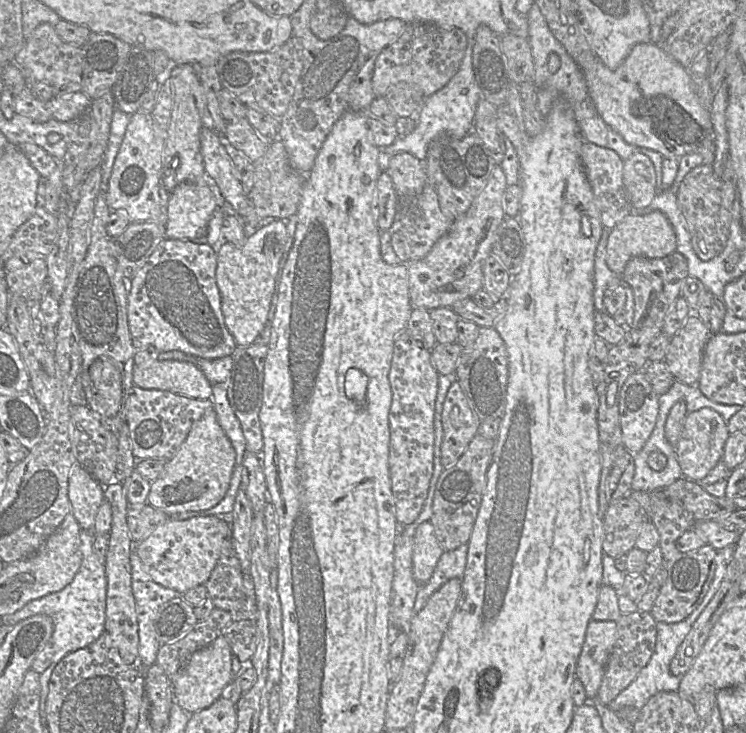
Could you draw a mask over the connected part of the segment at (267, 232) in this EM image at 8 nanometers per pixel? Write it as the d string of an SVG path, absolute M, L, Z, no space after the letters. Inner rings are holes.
M274 220L247 236L242 245L225 242L217 252L216 282L225 324L240 347L256 342L269 323L280 261L287 240L284 220Z

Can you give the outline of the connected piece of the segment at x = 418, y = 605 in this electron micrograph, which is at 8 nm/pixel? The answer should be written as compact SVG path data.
M468 545L444 551L430 580L419 585L415 600L415 612L420 611L430 596L444 583L453 578L462 579L467 564Z

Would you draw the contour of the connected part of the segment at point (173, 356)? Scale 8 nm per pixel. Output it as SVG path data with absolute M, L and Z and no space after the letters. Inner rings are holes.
M179 350L162 352L159 354L158 360L175 360L191 363L203 372L212 385L227 382L233 367L232 356L217 359L203 359Z

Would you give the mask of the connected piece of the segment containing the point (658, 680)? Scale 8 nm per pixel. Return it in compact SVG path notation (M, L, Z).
M717 551L715 556L716 570L710 588L701 604L687 618L677 623L656 622L657 639L651 659L639 672L635 680L609 704L608 707L611 710L623 712L628 709L634 709L638 712L652 696L661 692L678 692L681 677L675 676L670 672L670 663L679 646L690 632L694 622L719 590L726 573L727 563L728 561L723 558L722 552Z

